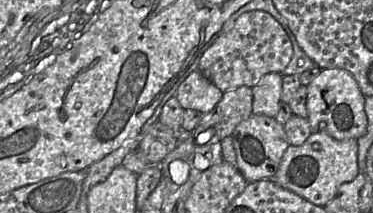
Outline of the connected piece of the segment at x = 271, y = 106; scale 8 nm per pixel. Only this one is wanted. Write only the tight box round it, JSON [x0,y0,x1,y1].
[252,73,282,118]

